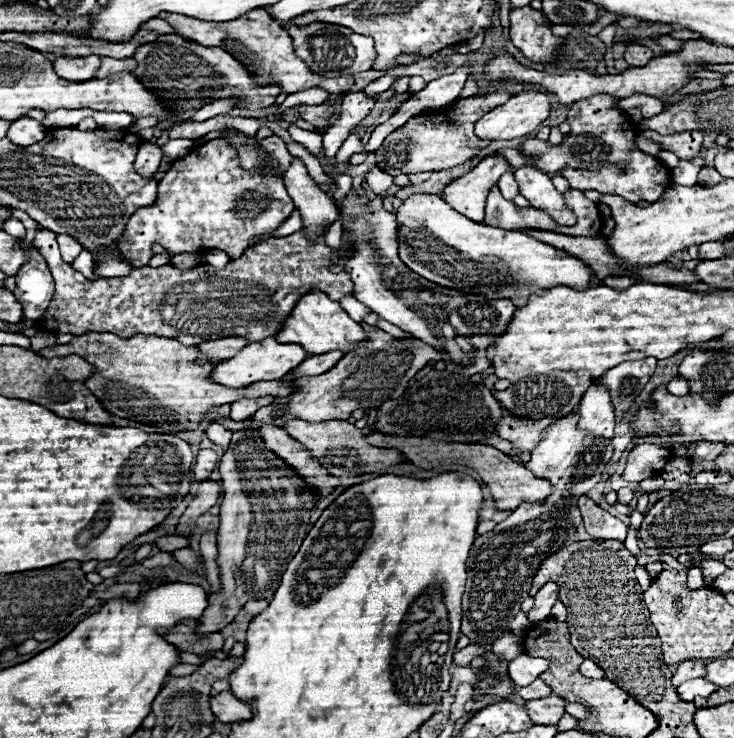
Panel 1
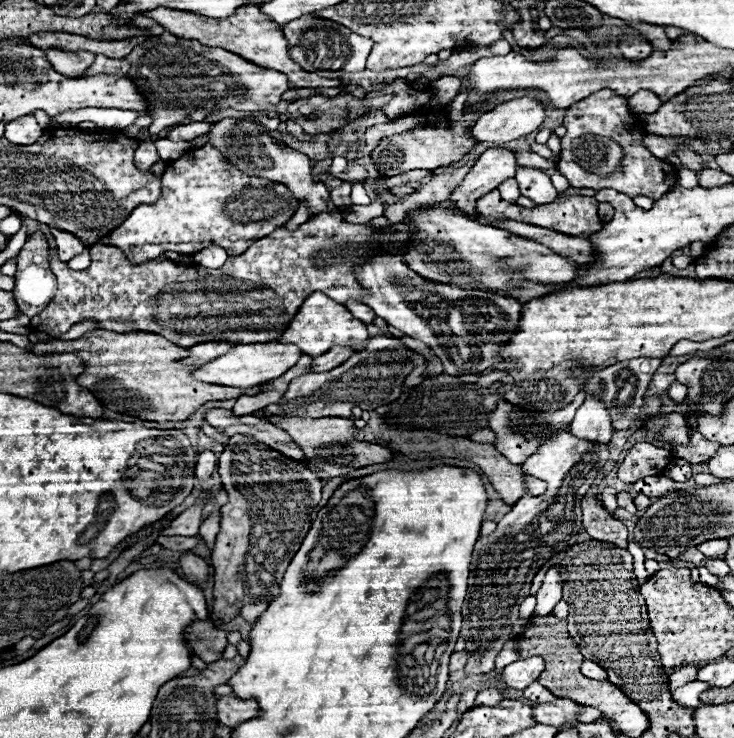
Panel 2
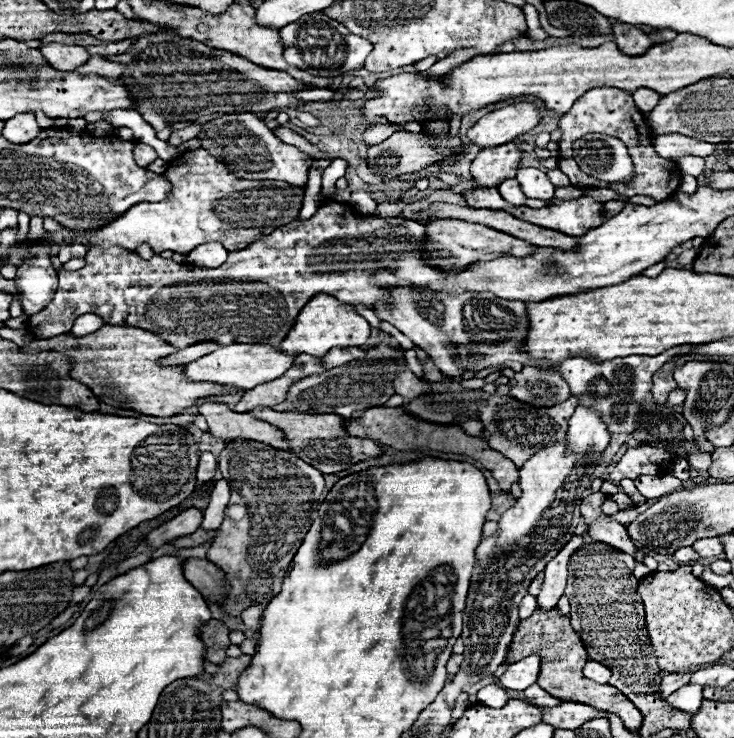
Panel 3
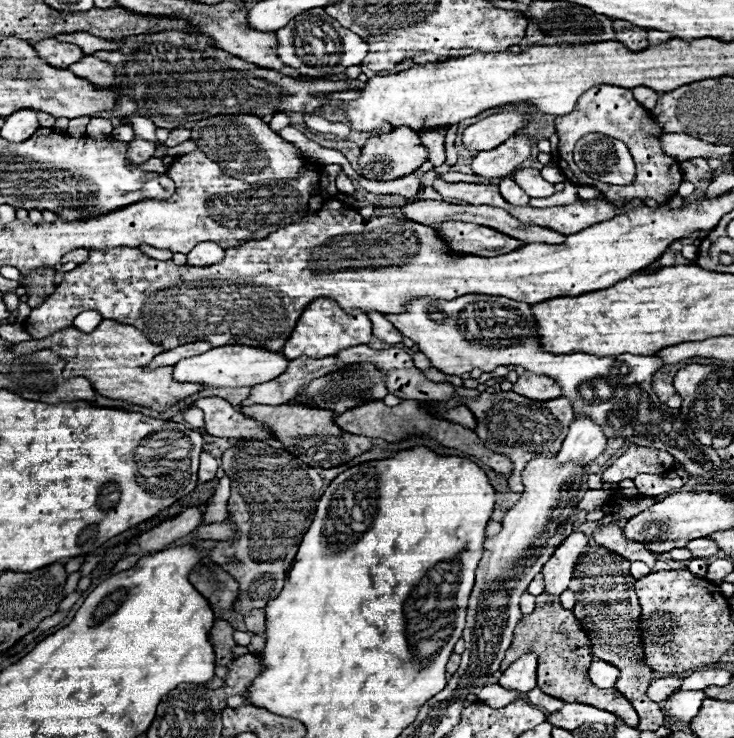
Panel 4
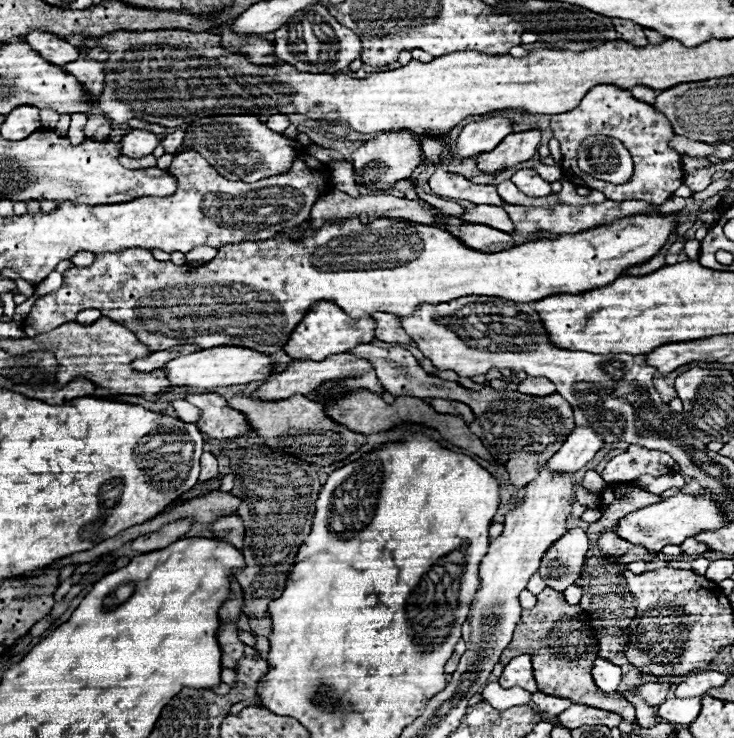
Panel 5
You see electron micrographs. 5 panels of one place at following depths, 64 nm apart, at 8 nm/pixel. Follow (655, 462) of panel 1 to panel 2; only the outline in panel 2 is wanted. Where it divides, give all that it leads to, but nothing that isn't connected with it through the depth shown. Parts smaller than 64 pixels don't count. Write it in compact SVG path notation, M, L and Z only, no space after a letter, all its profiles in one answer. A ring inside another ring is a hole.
M640 442L632 446L620 464L616 478L622 482L636 482L646 476L660 476L670 464L672 454L664 448L658 448L650 442Z

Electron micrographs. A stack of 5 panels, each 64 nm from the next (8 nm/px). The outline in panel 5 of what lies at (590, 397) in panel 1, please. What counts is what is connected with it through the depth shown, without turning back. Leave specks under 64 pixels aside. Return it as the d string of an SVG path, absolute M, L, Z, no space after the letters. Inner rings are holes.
M576 426L562 448L548 460L548 470L552 470L552 474L576 472L584 468L584 464L590 462L602 446L604 440L600 434L596 434L592 428Z

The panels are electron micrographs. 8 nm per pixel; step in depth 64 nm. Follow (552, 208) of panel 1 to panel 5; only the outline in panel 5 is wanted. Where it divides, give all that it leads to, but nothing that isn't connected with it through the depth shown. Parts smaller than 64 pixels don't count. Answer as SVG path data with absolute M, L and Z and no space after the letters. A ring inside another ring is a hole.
M530 168L518 170L518 172L512 176L512 182L518 186L518 190L522 190L526 196L532 196L532 198L548 196L548 194L552 192L550 182L542 180L542 178L540 178L534 170L530 170Z

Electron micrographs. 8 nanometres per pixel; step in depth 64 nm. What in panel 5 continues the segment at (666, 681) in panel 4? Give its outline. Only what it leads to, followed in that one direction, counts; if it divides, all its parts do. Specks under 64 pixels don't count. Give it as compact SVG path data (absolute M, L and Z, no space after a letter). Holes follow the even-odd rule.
M648 682L648 684L642 684L642 686L634 688L630 694L632 696L640 696L650 706L658 706L660 702L666 700L668 692L670 692L670 684L664 684L664 682Z

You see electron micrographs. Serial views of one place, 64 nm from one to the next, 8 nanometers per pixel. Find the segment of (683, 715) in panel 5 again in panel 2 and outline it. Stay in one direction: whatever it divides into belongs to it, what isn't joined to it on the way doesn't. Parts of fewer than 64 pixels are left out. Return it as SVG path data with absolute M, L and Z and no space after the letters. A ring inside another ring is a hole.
M688 682L686 686L680 686L680 690L672 692L674 702L678 702L680 706L688 706L688 708L698 708L698 694L706 692L710 686L706 682Z

